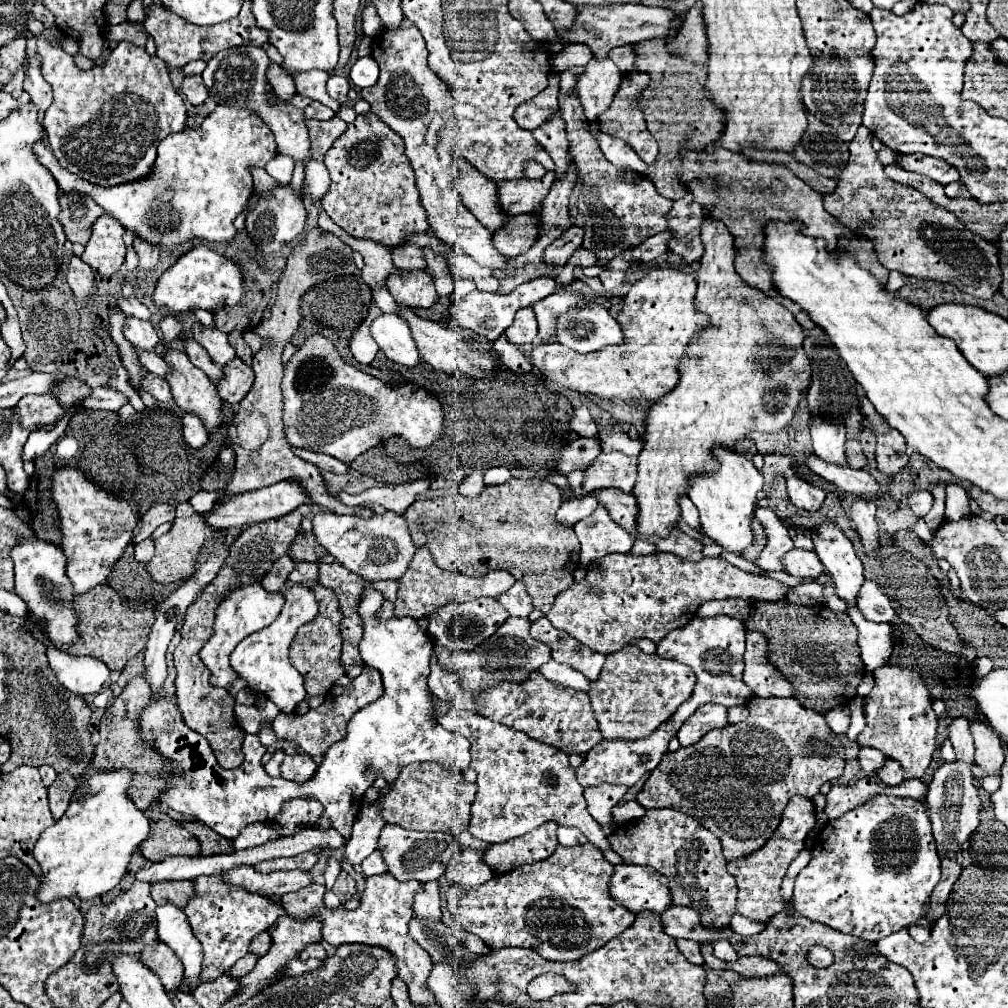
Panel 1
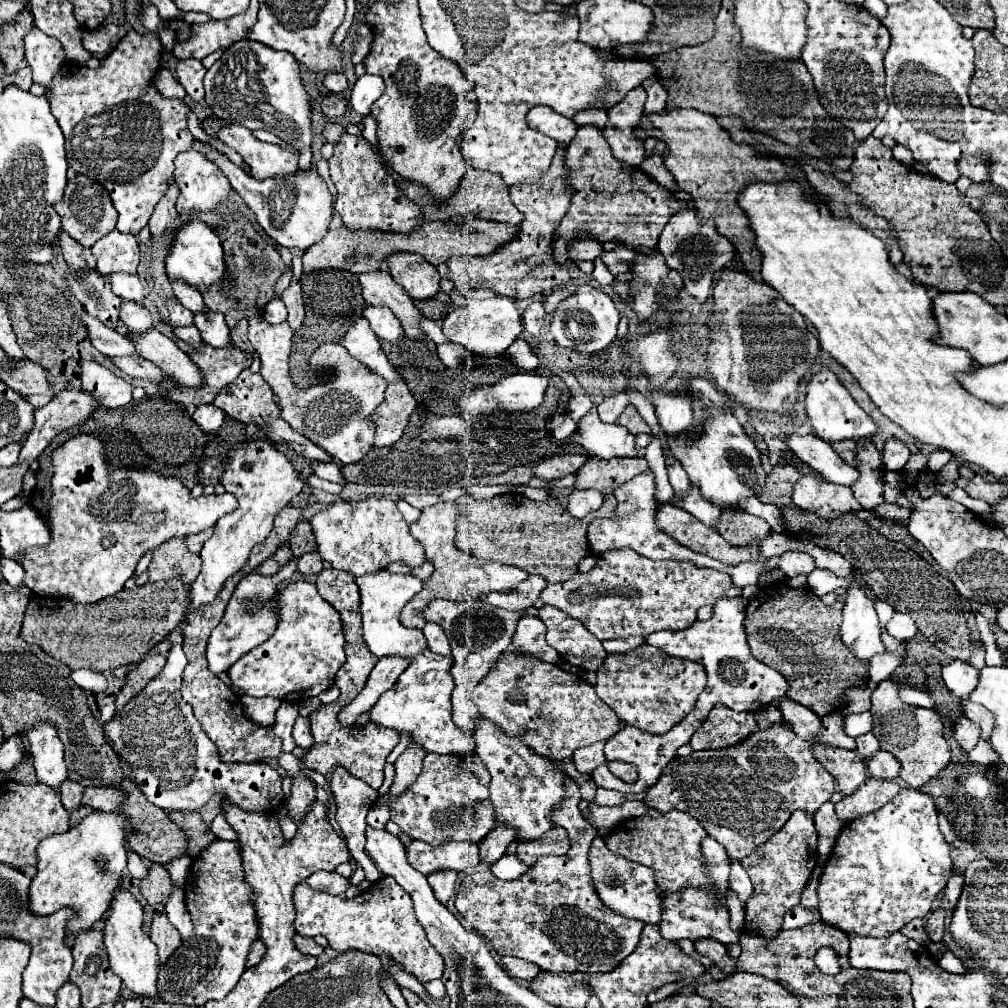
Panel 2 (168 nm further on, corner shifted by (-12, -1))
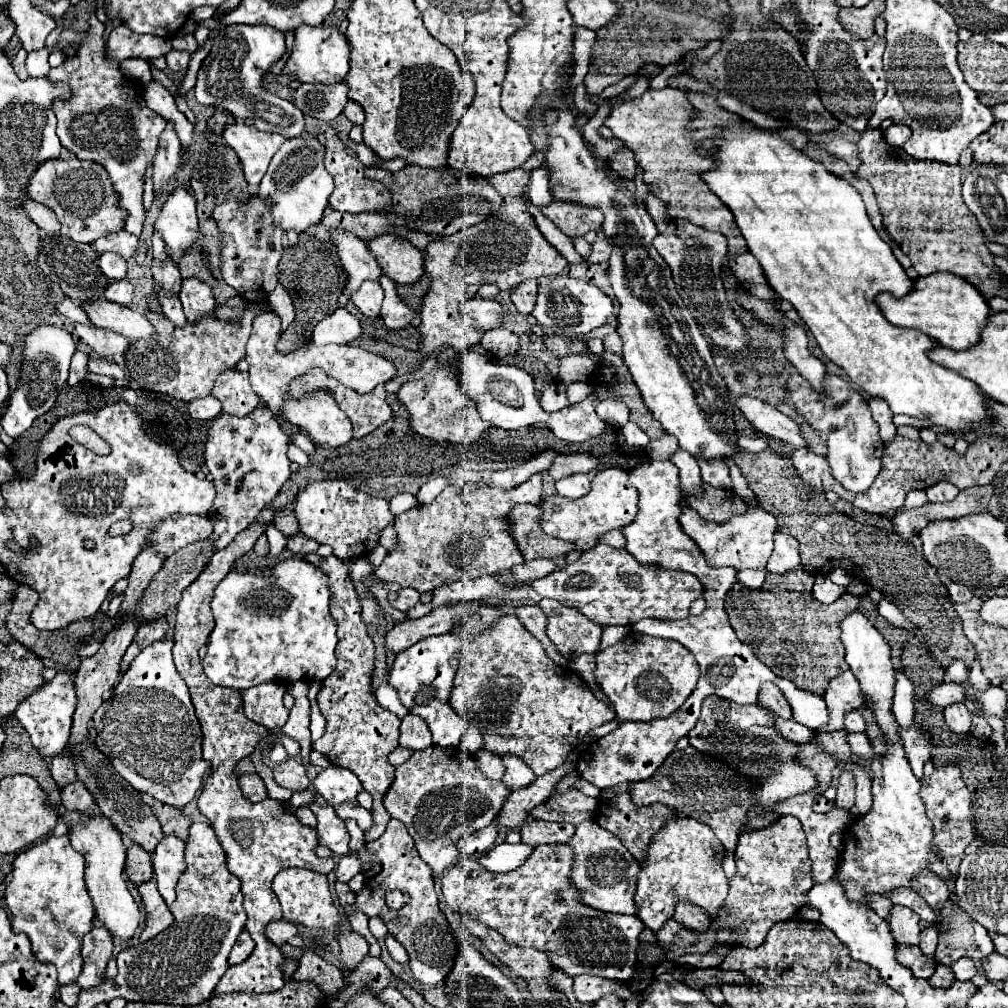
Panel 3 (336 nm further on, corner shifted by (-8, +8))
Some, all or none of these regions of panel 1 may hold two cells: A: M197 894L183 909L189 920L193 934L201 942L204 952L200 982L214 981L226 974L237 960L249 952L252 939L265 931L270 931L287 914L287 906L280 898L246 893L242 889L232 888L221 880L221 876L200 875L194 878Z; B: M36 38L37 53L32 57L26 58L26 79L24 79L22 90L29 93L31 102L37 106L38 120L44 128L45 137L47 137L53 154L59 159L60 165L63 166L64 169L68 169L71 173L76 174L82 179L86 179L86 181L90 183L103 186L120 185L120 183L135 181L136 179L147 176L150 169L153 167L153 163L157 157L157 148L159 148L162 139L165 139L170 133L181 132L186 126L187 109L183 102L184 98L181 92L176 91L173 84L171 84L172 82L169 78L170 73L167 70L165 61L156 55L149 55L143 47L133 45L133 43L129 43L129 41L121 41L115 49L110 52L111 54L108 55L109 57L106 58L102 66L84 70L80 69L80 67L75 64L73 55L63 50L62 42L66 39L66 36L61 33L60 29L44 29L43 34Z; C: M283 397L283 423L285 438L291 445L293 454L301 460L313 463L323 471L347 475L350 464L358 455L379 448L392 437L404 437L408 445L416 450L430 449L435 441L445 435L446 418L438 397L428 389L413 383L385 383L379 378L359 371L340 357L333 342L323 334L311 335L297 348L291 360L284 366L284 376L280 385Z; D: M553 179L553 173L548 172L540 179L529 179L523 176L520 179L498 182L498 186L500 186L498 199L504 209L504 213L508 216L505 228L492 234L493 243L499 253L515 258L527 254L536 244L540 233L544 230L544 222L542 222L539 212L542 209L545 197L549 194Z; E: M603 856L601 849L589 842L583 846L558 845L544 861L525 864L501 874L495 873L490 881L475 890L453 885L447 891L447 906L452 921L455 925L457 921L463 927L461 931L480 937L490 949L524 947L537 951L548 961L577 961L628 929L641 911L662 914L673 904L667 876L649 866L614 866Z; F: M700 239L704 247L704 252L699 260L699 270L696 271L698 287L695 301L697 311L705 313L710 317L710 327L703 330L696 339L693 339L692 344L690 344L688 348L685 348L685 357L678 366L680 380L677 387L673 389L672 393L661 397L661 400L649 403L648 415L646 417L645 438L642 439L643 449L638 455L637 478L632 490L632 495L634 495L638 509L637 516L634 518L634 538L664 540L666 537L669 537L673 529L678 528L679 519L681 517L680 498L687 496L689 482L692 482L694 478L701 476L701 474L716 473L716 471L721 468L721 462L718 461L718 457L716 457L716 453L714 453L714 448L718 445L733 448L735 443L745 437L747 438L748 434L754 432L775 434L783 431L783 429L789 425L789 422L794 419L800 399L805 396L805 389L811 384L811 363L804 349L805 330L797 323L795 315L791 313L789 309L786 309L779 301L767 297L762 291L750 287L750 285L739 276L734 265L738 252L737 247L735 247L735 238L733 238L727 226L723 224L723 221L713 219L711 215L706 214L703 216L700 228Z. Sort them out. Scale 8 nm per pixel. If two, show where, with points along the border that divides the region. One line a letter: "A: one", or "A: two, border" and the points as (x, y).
A: one
B: two, border (36, 53), (40, 73), (50, 86), (53, 96), (44, 111), (42, 124)
C: two, border (292, 448), (324, 452), (349, 465)
D: two, border (538, 213), (524, 212), (508, 216)
E: two, border (614, 866), (609, 882), (611, 895), (635, 914)
F: one

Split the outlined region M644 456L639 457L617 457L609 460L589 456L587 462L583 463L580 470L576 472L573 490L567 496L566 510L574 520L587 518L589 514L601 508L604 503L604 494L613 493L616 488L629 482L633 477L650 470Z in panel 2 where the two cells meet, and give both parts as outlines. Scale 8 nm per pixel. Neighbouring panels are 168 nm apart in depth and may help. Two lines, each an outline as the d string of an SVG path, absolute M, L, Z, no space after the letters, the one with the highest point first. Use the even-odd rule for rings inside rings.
M589 456L576 472L573 489L593 489L601 494L613 493L633 477L650 470L644 456L617 457L609 460Z
M573 489L567 496L566 510L574 520L587 518L589 514L601 508L604 494L593 489Z

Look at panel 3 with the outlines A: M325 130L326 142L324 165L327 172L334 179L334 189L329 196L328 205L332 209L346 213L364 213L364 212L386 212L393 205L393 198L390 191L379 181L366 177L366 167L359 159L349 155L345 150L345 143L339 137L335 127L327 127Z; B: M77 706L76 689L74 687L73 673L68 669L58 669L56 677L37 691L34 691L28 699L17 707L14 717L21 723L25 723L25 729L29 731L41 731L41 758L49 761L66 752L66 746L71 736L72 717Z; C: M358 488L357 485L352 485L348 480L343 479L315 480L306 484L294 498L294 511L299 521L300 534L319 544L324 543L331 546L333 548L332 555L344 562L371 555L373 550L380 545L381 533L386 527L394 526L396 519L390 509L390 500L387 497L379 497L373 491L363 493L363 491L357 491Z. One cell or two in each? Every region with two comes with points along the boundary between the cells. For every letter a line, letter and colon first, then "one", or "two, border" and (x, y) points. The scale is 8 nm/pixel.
A: one
B: one
C: one

